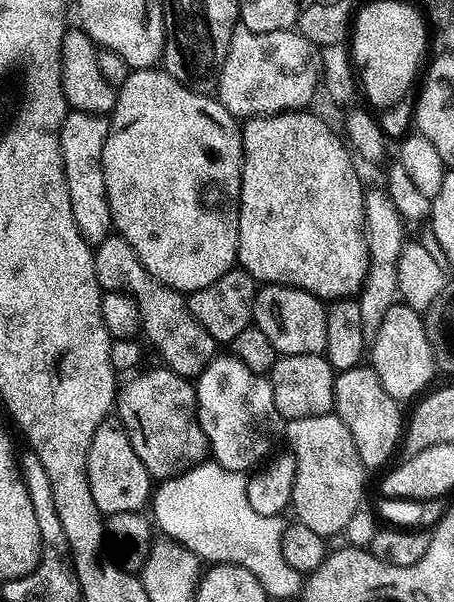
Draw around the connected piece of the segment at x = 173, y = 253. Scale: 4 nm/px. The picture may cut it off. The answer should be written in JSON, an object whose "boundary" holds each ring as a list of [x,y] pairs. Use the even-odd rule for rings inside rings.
{"boundary":[[[160,67],[133,69],[129,72],[126,83],[119,85],[116,90],[116,105],[112,108],[108,122],[106,147],[102,151],[102,171],[106,179],[112,227],[118,236],[130,243],[130,247],[134,247],[134,255],[138,255],[142,267],[146,267],[146,271],[150,271],[150,275],[158,279],[160,284],[187,295],[202,287],[210,287],[214,279],[222,279],[222,275],[226,275],[226,271],[230,271],[237,264],[240,167],[243,163],[244,143],[241,126],[237,118],[233,117],[230,111],[226,111],[224,104],[215,96],[190,91]]]}

